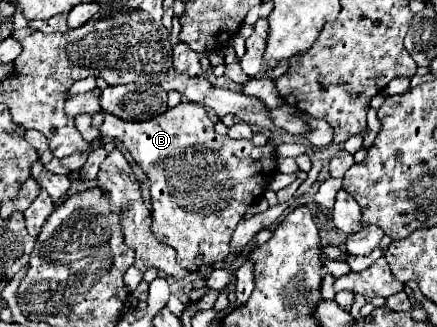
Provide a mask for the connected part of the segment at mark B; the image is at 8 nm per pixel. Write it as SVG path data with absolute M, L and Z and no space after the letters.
M181 102L147 122L125 122L113 114L105 114L101 136L123 142L147 174L153 204L153 234L161 244L175 248L177 262L189 270L197 270L197 260L215 264L229 254L235 226L247 208L259 202L277 170L275 140L257 148L251 140L221 136L215 132L205 108L193 102Z

